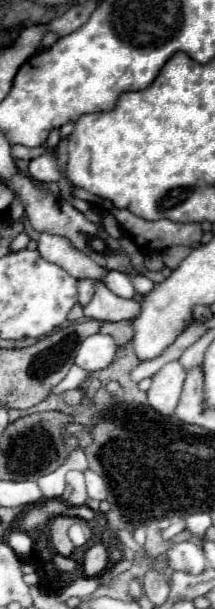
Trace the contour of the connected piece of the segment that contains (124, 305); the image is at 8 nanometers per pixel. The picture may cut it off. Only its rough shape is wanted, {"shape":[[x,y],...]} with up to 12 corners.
{"shape":[[97,284],[83,308],[89,318],[107,322],[131,320],[137,300],[119,298]]}

